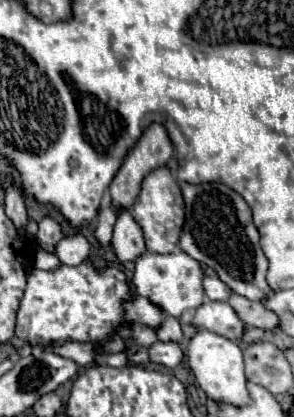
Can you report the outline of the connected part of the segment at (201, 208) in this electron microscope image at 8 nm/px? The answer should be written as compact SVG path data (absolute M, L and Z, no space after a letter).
M180 182L186 202L186 222L180 236L180 250L212 268L236 294L248 300L264 300L272 288L266 282L268 262L258 244L258 230L244 198L220 182Z

